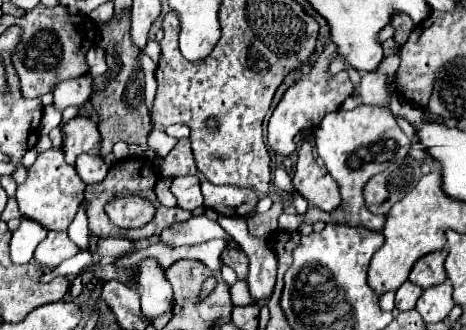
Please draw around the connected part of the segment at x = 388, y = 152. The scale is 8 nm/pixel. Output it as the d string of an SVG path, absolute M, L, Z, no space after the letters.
M358 106L350 112L346 110L336 110L324 116L324 120L320 122L320 126L314 128L314 142L316 142L316 152L318 156L324 160L328 172L332 174L332 178L340 184L340 192L342 192L342 204L340 204L340 212L320 212L320 210L308 210L308 214L296 216L296 214L282 214L280 216L280 230L284 232L294 232L298 230L300 222L336 222L336 224L350 224L350 226L364 226L368 230L382 230L387 215L373 214L370 212L364 202L362 202L362 188L364 182L368 182L368 178L384 172L392 162L402 160L412 142L410 138L400 130L396 118L380 106Z

